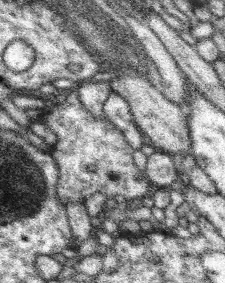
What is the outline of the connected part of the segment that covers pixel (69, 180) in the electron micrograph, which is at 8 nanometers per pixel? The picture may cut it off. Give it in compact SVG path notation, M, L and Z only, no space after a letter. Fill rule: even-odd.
M77 87L65 92L63 96L66 97L65 100L42 109L39 121L56 136L56 142L48 152L60 170L56 198L68 204L85 200L96 192L108 198L120 194L126 201L148 196L151 184L146 180L144 172L134 164L132 154L135 150L124 140L124 134L109 121L100 122L100 118L94 118L90 114L80 102Z

